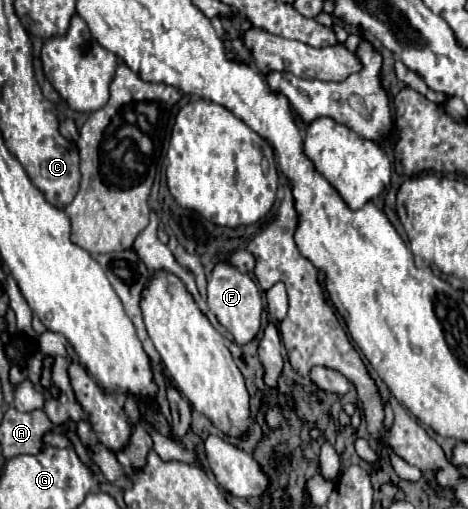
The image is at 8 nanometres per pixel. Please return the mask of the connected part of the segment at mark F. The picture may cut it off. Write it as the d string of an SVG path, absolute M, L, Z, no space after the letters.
M229 262L217 264L215 270L211 272L211 280L207 284L207 306L217 316L219 324L233 334L239 346L249 344L257 336L261 328L261 312L263 312L263 300L259 288L247 274L241 274Z

